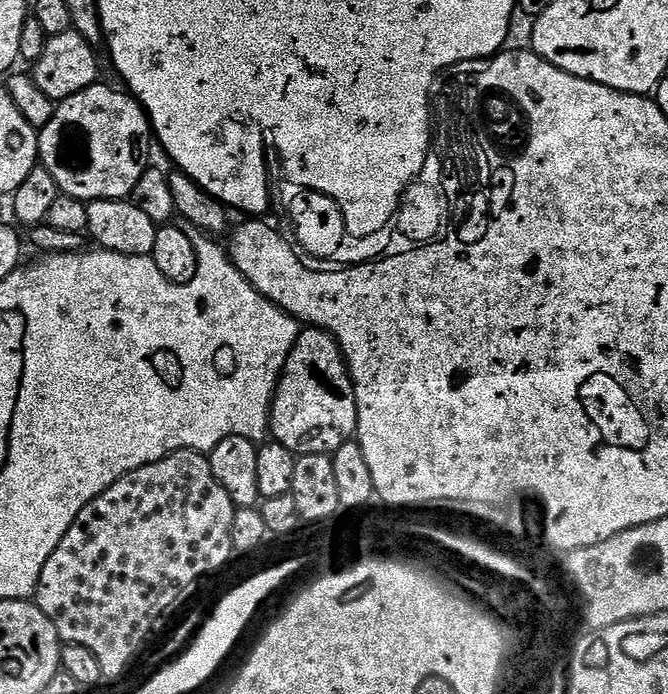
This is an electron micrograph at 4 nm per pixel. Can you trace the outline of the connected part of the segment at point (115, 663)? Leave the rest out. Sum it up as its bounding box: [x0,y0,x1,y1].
[34,450,237,673]

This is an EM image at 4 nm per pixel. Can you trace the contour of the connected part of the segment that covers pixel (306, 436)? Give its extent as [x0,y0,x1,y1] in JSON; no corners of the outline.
[268,327,358,457]

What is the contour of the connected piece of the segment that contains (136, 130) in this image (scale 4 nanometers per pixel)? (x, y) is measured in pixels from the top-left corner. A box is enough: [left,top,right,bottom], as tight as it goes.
[38,82,154,202]

